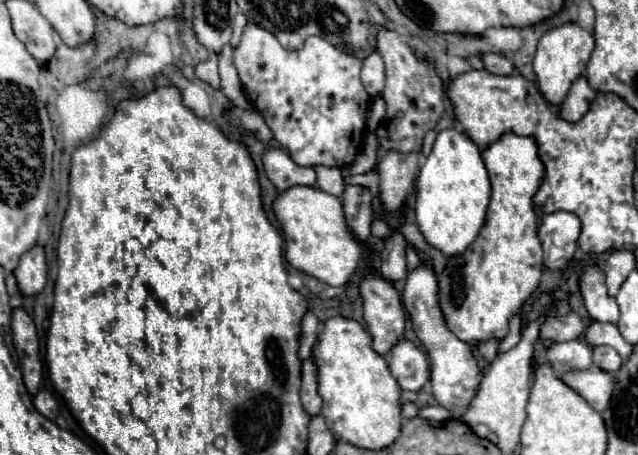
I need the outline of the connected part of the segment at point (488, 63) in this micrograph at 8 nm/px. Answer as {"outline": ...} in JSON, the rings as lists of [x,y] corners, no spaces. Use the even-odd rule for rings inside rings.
{"outline":[[[481,54],[481,60],[483,60],[485,70],[489,70],[491,74],[499,74],[499,76],[509,76],[511,74],[513,62],[507,60],[501,54]]]}

